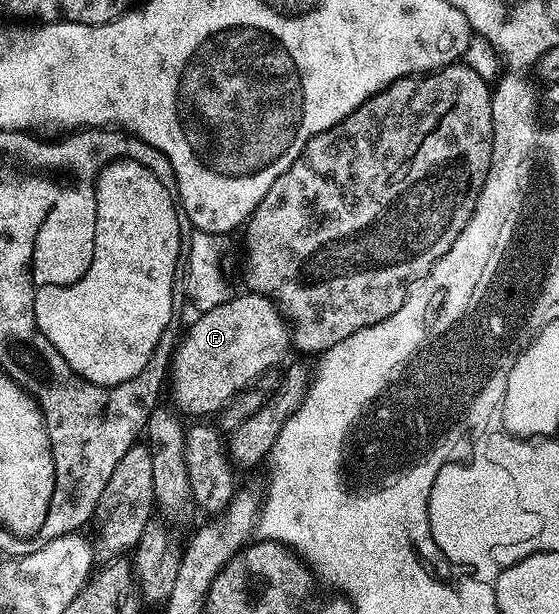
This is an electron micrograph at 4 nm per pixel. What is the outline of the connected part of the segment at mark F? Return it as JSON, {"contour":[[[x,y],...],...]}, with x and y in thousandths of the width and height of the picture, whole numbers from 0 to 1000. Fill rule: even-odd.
{"contour":[[[435,474],[435,479],[415,482],[392,500],[370,508],[358,508],[342,531],[333,531],[324,554],[313,567],[311,583],[302,599],[302,630],[313,637],[311,658],[329,674],[351,673],[351,681],[363,682],[369,673],[390,674],[413,655],[426,640],[433,640],[470,607],[494,599],[499,586],[524,562],[524,542],[517,534],[517,523],[506,513],[497,497],[463,477]]]}

